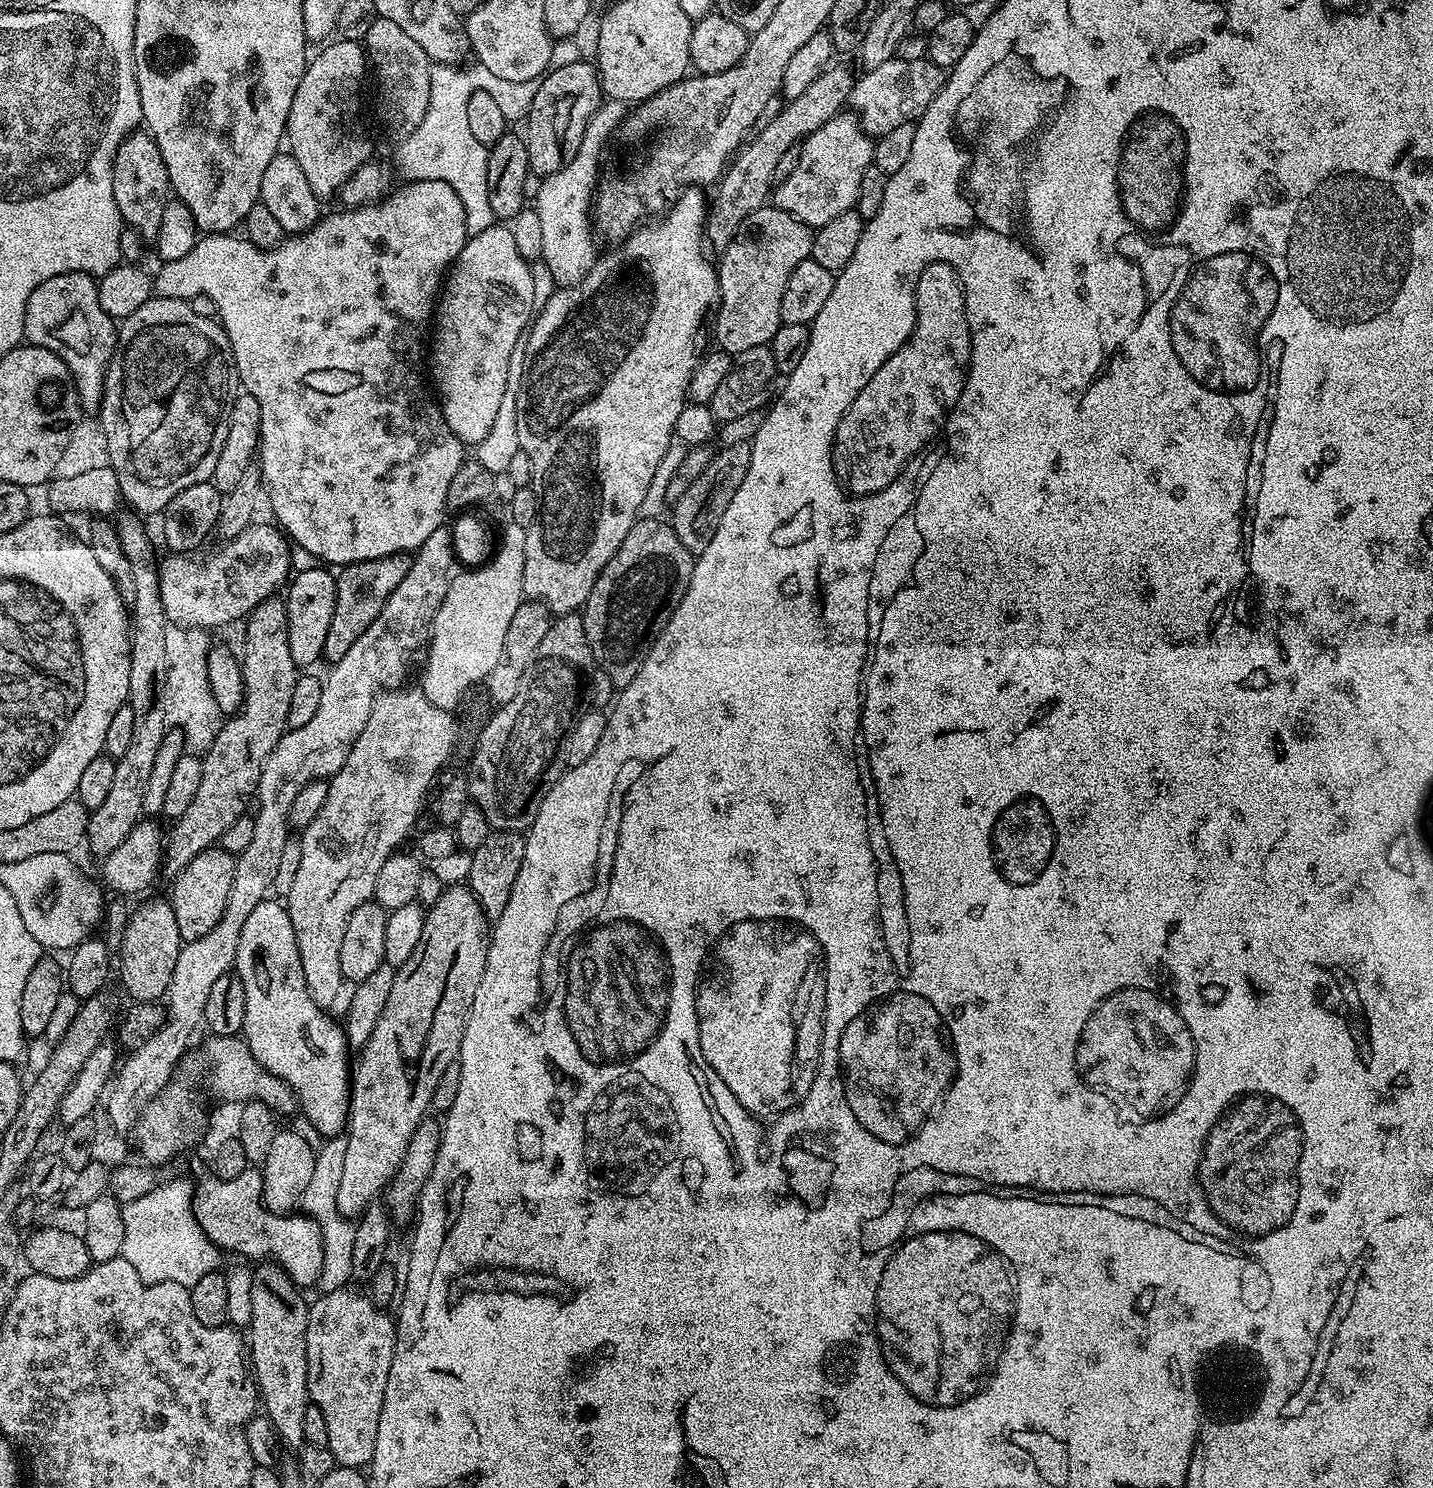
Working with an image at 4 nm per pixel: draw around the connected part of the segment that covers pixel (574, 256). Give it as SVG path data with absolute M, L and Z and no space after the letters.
M605 99L590 118L586 134L582 134L582 146L578 154L568 158L567 164L554 174L539 181L534 210L542 222L542 254L540 260L550 266L557 288L569 288L582 278L597 263L598 255L592 249L594 232L590 227L590 209L594 204L594 189L602 172L600 155L604 152L604 140L611 141L614 133L626 115L626 104L622 100Z

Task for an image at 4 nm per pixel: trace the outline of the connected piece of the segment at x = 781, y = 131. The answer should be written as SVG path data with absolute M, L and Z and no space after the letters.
M828 67L821 76L814 78L813 84L803 94L794 100L788 100L785 108L768 125L765 123L741 147L725 168L724 175L715 185L716 197L711 197L708 210L706 240L711 247L713 244L717 250L727 248L728 243L732 241L742 226L742 222L746 222L746 218L750 218L750 214L754 214L754 210L765 207L769 203L774 191L776 169L789 155L788 151L792 147L793 151L807 136L814 134L814 130L818 130L826 122L830 122L830 118L841 115L843 108L840 107L843 104L845 107L852 95L854 75L852 76L852 72L848 68L836 67Z

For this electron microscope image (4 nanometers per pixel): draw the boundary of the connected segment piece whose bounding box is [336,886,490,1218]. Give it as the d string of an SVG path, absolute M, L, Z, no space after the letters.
M467 886L461 888L445 887L438 902L427 909L422 938L414 954L406 958L401 968L396 969L394 986L390 989L390 999L378 1018L378 1026L370 1036L370 1042L359 1055L360 1065L355 1065L351 1077L352 1103L348 1106L346 1125L346 1159L342 1165L342 1182L336 1191L336 1209L345 1218L363 1217L365 1210L385 1191L396 1177L406 1146L414 1130L425 1119L429 1111L434 1086L438 1078L460 1055L462 1038L470 1010L474 1006L474 994L482 982L488 957L490 922L484 917L478 898Z

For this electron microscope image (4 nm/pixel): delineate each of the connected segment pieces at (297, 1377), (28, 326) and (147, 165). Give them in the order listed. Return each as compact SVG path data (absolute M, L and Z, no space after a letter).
M264 1262L257 1265L250 1290L250 1334L248 1333L248 1352L254 1371L254 1380L262 1403L262 1408L276 1430L279 1438L293 1450L304 1444L303 1415L310 1403L308 1379L306 1378L306 1318L308 1302L300 1295L299 1287L278 1264Z
M71 272L70 274L58 274L30 294L30 298L24 301L24 334L29 344L37 344L40 348L50 350L66 364L72 375L74 386L78 390L80 407L85 413L99 413L100 403L104 397L104 379L108 373L108 363L116 352L118 339L117 321L111 320L102 310L98 302L97 281L86 272Z
M133 130L120 143L112 163L112 185L114 202L120 211L121 221L138 233L143 241L155 241L158 226L162 222L162 209L170 199L170 185L162 150L158 150L151 132Z

